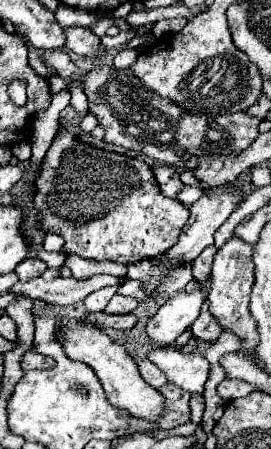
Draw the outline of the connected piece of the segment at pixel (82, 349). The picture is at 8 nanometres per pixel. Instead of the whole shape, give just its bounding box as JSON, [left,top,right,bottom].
[58,319,164,423]

